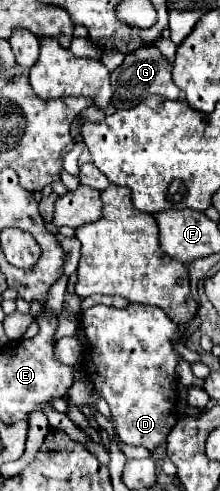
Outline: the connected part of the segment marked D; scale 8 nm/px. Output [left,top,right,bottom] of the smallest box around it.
[75,303,179,451]

